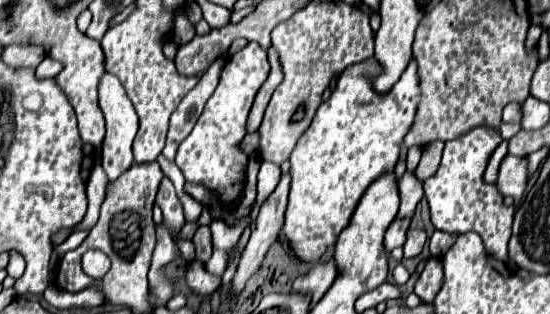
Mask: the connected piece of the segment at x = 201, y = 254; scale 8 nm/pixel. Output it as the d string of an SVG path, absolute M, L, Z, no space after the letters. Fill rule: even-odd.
M202 225L198 227L196 235L194 235L194 245L196 245L196 257L200 261L208 261L212 257L212 235L210 235L210 227Z

